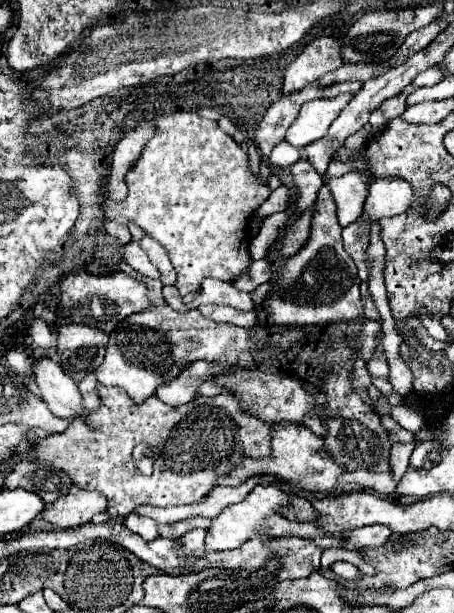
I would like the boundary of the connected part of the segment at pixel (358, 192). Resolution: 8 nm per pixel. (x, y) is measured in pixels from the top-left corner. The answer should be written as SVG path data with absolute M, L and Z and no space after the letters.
M348 172L340 178L326 178L334 202L338 206L338 222L342 228L350 226L362 216L364 200L368 196L368 184L358 172Z

